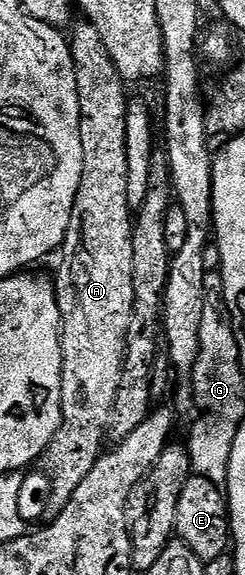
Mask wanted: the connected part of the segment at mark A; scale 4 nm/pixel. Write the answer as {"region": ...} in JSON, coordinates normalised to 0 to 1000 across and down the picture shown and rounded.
{"region":[[[310,38],[282,54],[290,103],[306,108],[306,160],[322,165],[322,254],[339,257],[339,294],[318,306],[314,343],[273,410],[257,414],[241,473],[216,478],[224,515],[241,532],[241,560],[257,586],[257,654],[249,656],[249,718],[257,730],[208,772],[167,793],[167,807],[208,831],[208,863],[192,882],[208,892],[253,889],[298,864],[314,843],[347,837],[363,816],[404,800],[424,783],[420,763],[441,748],[465,692],[494,670],[502,628],[518,616],[518,574],[551,529],[543,496],[543,365],[514,343],[522,327],[522,282],[514,280],[514,193],[527,177],[522,153],[486,136],[478,120],[412,71],[412,57],[380,42]]]}

